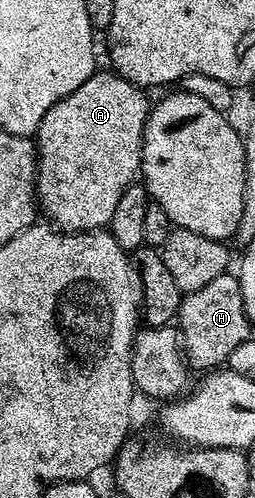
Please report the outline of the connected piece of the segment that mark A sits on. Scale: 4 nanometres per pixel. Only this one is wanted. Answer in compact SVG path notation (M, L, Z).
M96 72L76 91L53 104L37 133L38 205L64 232L90 232L110 227L121 196L140 177L143 164L143 133L149 101L142 89L119 74Z

